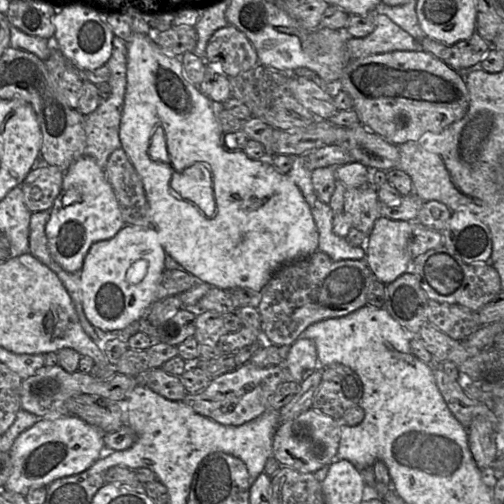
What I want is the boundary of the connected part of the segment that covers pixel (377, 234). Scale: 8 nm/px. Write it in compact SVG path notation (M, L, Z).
M379 217L366 240L366 263L374 277L387 285L409 271L412 222Z

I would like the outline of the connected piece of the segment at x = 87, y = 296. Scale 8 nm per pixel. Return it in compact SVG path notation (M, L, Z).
M124 225L112 238L94 242L80 271L83 311L102 331L122 330L146 314L155 301L166 252L154 227Z

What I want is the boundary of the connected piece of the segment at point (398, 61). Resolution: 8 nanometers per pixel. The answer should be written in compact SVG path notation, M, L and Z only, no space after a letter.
M422 50L393 51L350 59L338 81L337 89L351 97L353 109L365 128L396 146L417 141L427 132L443 131L462 119L469 107L469 92L464 77L434 55Z

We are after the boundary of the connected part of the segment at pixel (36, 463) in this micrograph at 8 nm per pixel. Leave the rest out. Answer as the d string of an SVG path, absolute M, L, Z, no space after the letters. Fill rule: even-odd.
M75 415L39 419L16 438L9 450L12 471L3 487L26 496L31 489L47 487L56 479L87 470L100 458L101 450L105 448L105 434L99 427Z

